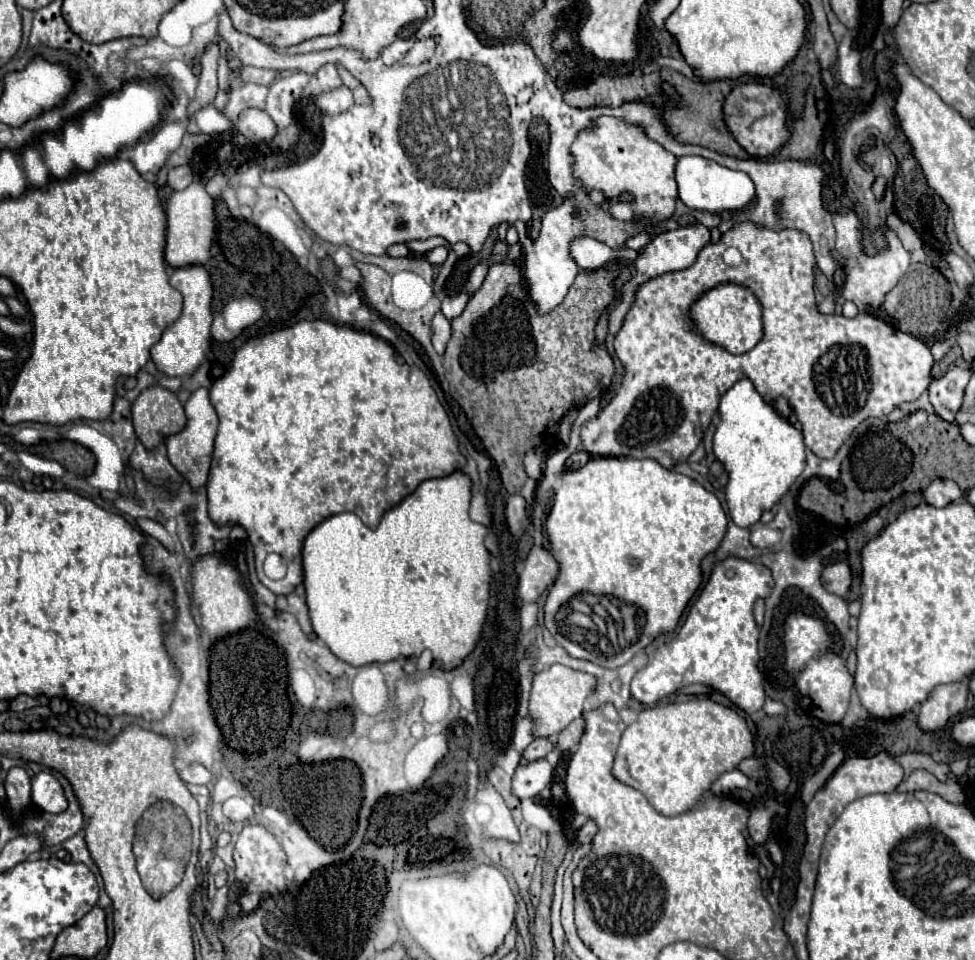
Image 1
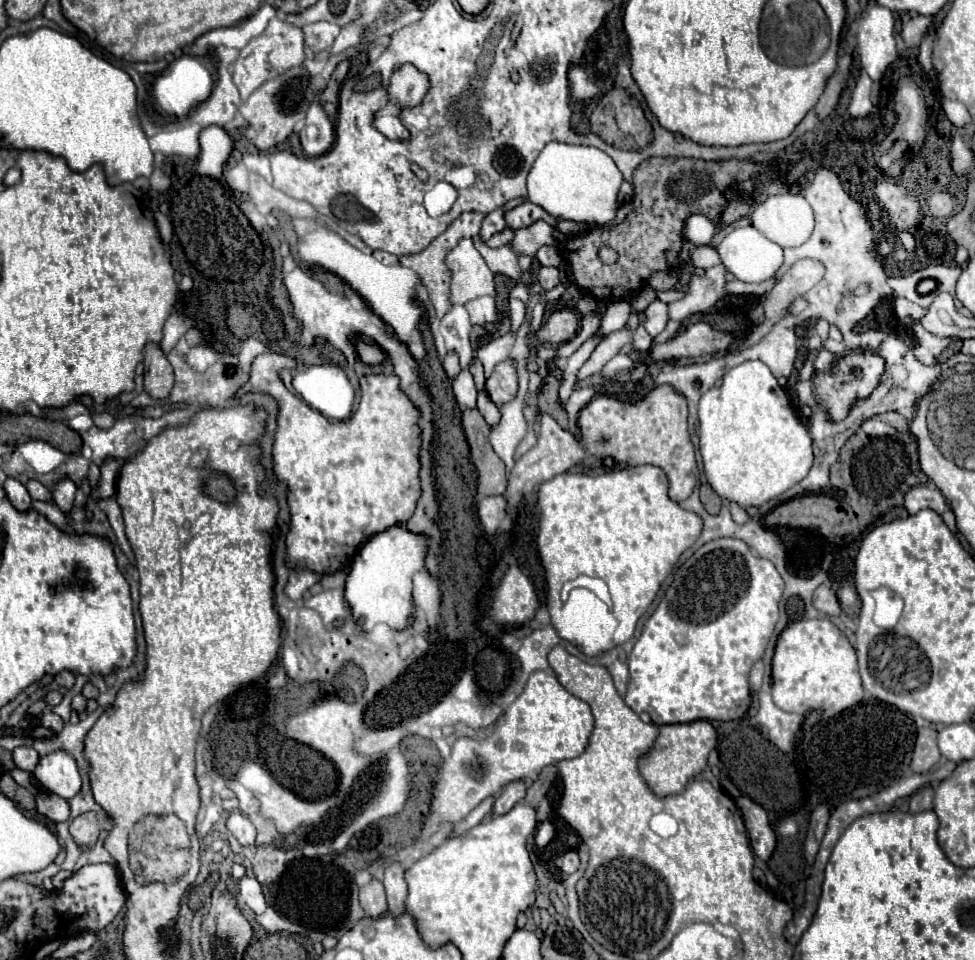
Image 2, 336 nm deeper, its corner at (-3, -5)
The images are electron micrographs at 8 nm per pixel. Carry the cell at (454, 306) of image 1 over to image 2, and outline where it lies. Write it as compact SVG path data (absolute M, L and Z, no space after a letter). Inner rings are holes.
M454 350L446 352L444 356L444 370L448 374L448 378L454 378L460 372L460 364L458 364L458 354Z

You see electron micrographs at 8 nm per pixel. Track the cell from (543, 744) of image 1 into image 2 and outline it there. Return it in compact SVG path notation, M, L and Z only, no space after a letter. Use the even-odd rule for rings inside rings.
M514 780L510 784L506 784L502 788L502 794L496 798L494 802L494 812L496 814L504 814L508 812L514 804L518 804L520 800L524 800L524 794L526 794L526 784L524 780Z

